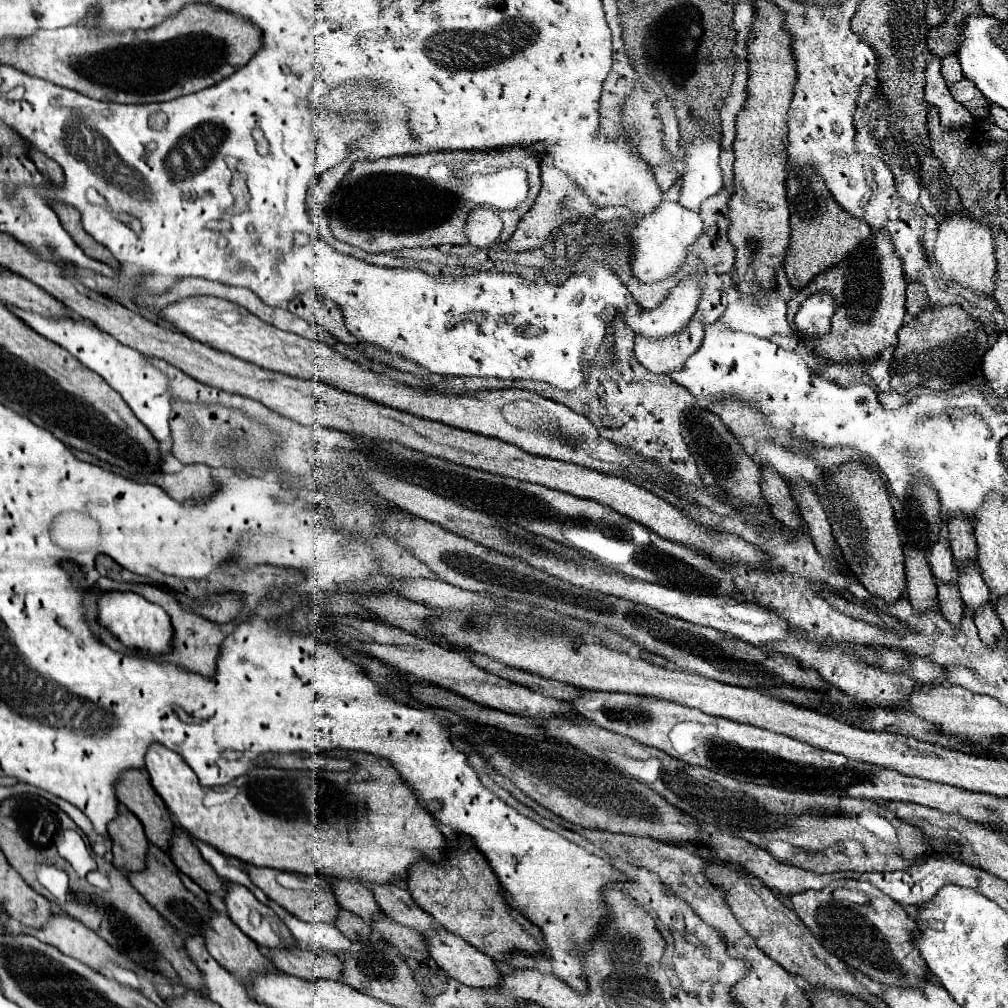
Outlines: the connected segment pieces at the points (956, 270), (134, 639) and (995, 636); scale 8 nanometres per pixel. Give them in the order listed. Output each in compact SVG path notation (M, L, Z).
M956 215L952 219L946 219L938 229L938 269L944 281L958 283L962 287L972 289L978 295L992 297L996 283L996 259L994 259L994 239L986 225L980 225L974 219Z
M104 593L100 599L100 623L108 627L126 647L164 653L172 643L172 623L168 613L136 593Z
M990 603L984 609L976 611L974 623L978 627L978 633L980 633L980 639L984 641L984 645L994 647L998 643L998 639L1002 637L1002 623L996 617L996 611Z

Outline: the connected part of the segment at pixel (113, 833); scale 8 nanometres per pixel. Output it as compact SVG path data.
M118 815L108 823L108 833L112 839L114 865L126 873L146 869L148 839L144 827L136 815Z

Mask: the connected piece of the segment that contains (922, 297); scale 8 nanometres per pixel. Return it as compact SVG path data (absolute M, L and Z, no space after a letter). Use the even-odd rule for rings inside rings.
M908 281L908 287L906 287L906 311L912 317L916 317L926 307L928 307L928 295L926 295L924 285Z

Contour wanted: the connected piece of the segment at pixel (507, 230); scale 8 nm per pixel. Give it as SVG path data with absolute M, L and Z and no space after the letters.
M506 147L506 149L480 151L480 153L438 151L438 153L424 153L424 155L382 157L376 161L360 161L352 165L352 169L342 179L342 183L338 185L328 205L328 219L330 219L330 231L336 239L338 239L338 221L342 221L344 225L350 225L350 229L366 237L366 241L358 239L358 241L346 241L346 243L360 247L368 253L386 253L386 251L400 251L402 247L440 247L446 243L466 245L468 239L464 235L464 225L466 225L468 213L478 207L486 207L486 209L492 209L502 219L504 229L498 241L504 243L512 237L520 217L532 207L538 193L540 193L538 153L524 147Z

